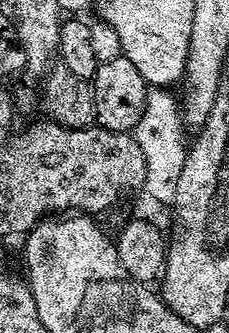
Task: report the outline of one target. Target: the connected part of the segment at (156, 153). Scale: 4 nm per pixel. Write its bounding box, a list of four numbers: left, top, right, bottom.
[132,87,188,206]

